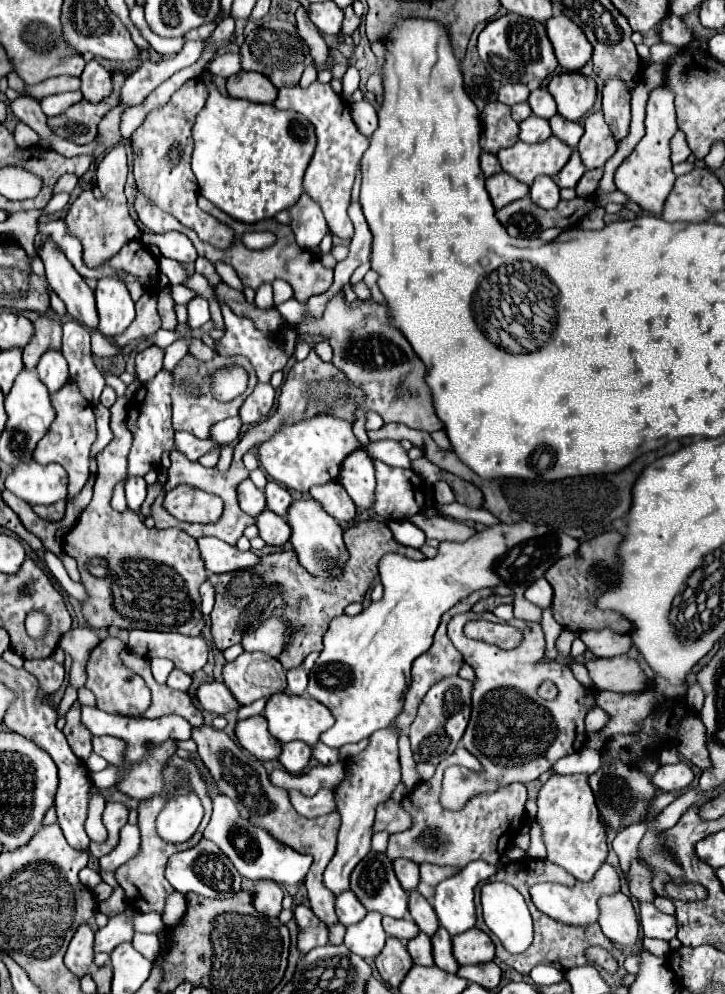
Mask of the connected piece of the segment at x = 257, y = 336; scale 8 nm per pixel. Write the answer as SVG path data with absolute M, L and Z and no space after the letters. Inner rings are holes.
M222 304L222 316L226 322L226 334L218 340L216 344L216 352L222 358L230 358L230 356L244 356L250 360L250 364L254 366L254 372L258 376L260 382L270 382L270 376L278 370L286 370L288 366L288 356L282 348L282 340L278 338L278 334L272 332L262 332L256 328L256 324L250 318L244 316L236 316L228 306Z

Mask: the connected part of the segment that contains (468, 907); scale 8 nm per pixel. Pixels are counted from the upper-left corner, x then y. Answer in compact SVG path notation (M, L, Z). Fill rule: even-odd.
M474 860L462 872L436 886L432 908L440 920L440 926L444 926L452 936L474 928L474 886L490 878L498 868L500 864L492 866L484 860Z

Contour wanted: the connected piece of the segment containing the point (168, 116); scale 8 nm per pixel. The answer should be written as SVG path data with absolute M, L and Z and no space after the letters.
M200 78L188 80L172 98L170 102L154 110L146 116L144 124L132 134L132 148L134 152L134 176L138 188L160 208L170 212L174 218L178 218L184 226L196 230L200 240L210 242L218 248L228 248L232 244L232 230L218 220L214 220L210 214L198 210L196 198L198 198L198 182L190 168L192 158L192 126L196 114L204 108L208 100L208 86Z

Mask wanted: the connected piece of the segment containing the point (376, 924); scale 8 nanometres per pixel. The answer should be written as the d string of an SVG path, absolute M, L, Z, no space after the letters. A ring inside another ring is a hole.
M368 912L364 920L358 924L352 924L346 928L344 944L350 948L350 952L362 956L362 958L376 958L378 952L382 952L386 942L386 932L380 924L382 916L378 912Z

